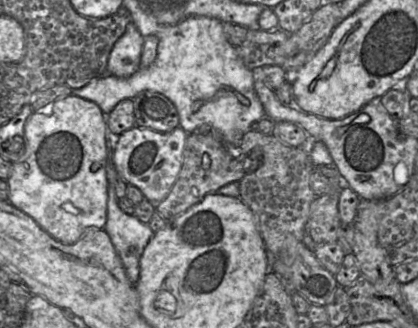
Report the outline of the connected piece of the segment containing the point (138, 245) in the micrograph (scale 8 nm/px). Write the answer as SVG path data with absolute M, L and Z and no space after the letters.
M114 181L108 182L107 221L103 229L109 235L129 281L135 285L139 279L141 255L154 232L148 224L121 210Z

